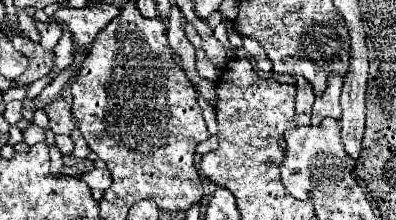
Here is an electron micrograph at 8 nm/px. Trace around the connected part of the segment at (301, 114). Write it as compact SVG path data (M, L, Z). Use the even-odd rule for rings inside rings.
M296 76L296 124L308 126L312 116L312 104L314 104L314 92L312 86L304 76Z

